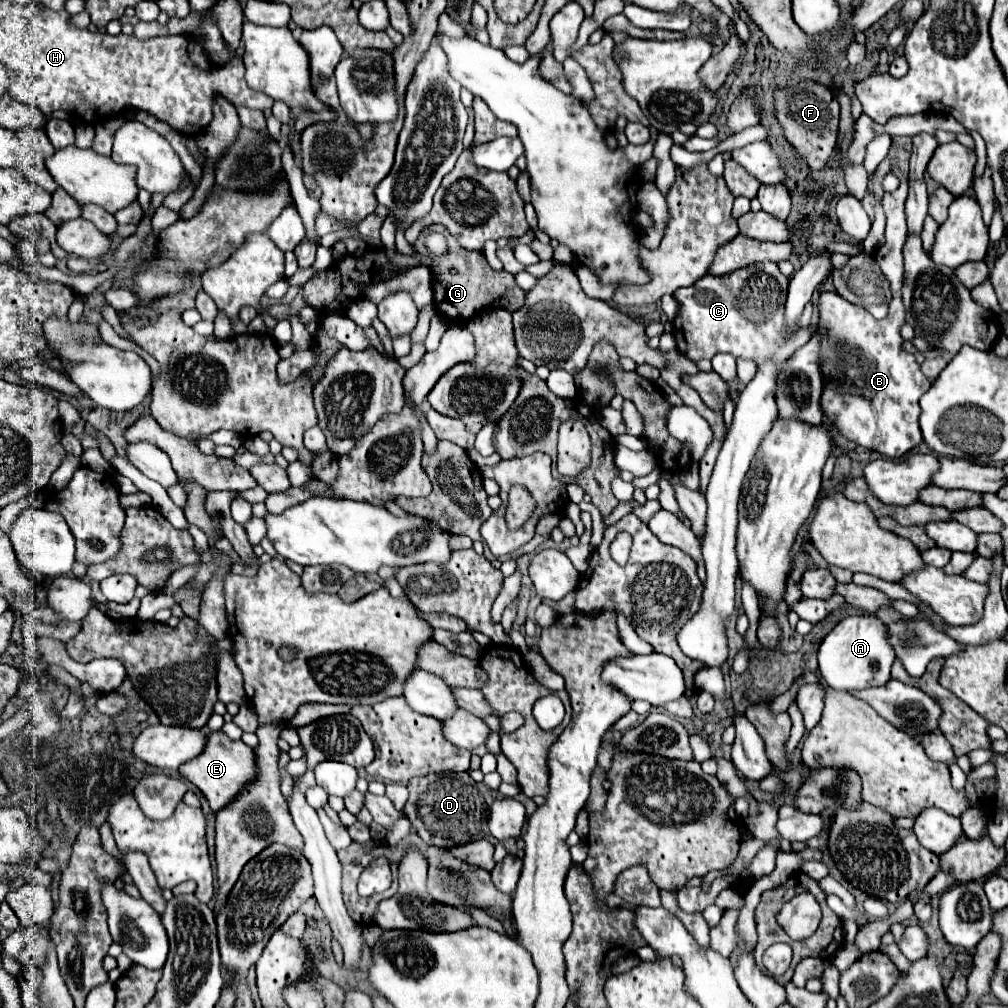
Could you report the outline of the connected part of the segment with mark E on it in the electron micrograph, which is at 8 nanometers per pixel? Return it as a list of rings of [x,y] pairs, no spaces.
[[[221,730],[219,732],[209,732],[203,752],[199,756],[195,756],[193,760],[185,762],[183,766],[179,766],[179,774],[183,778],[187,778],[191,784],[195,784],[203,792],[203,796],[207,796],[207,802],[209,802],[211,810],[217,812],[217,810],[221,810],[221,806],[231,802],[231,798],[249,780],[255,778],[255,774],[257,774],[255,754],[253,754],[253,748],[249,748],[245,742],[231,740]]]

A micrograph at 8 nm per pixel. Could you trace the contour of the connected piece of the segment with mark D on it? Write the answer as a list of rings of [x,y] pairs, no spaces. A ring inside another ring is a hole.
[[[467,772],[425,776],[421,780],[411,780],[407,788],[409,800],[403,808],[403,814],[411,820],[415,832],[423,838],[423,842],[455,848],[473,840],[489,838],[487,816],[491,802],[497,798],[497,792],[489,790],[483,784],[477,784]]]

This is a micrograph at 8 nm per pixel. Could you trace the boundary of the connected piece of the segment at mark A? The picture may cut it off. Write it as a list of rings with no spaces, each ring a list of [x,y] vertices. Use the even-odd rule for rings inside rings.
[[[847,616],[843,618],[821,642],[819,652],[819,672],[821,678],[835,690],[855,692],[873,686],[883,686],[891,680],[889,670],[895,660],[893,648],[885,640],[885,624],[877,620],[877,616]]]

